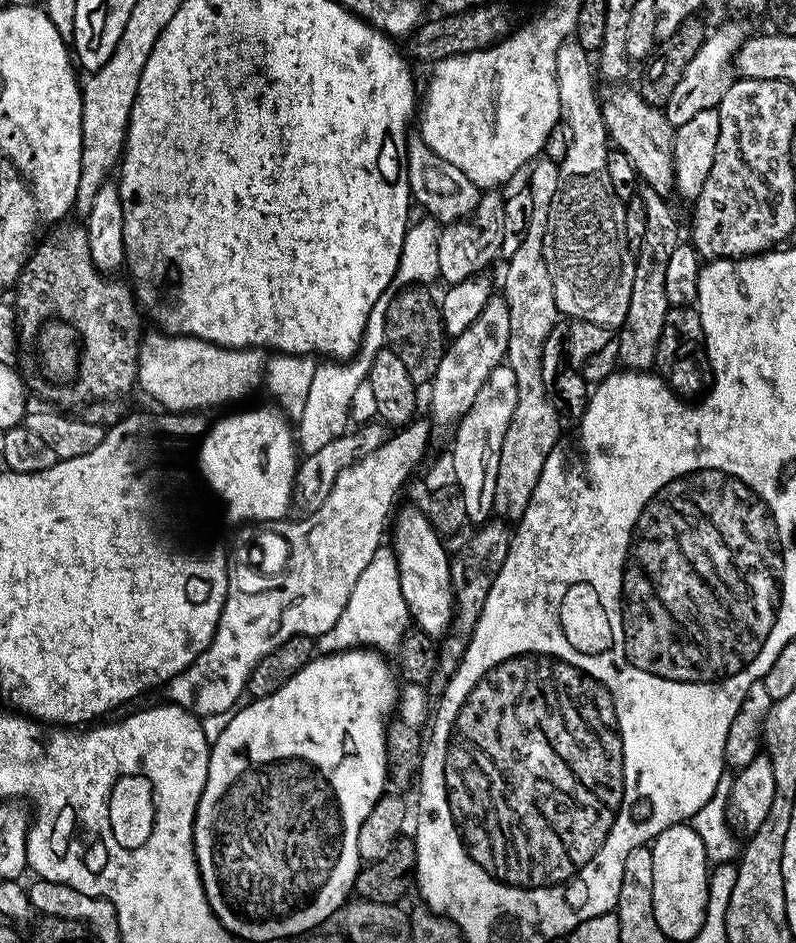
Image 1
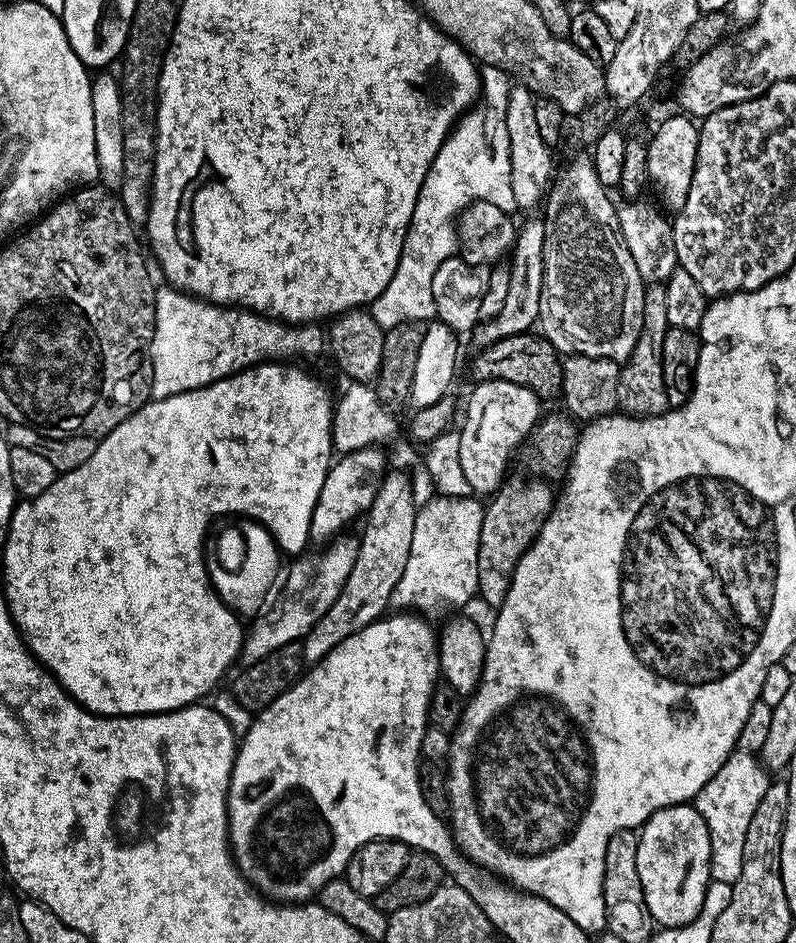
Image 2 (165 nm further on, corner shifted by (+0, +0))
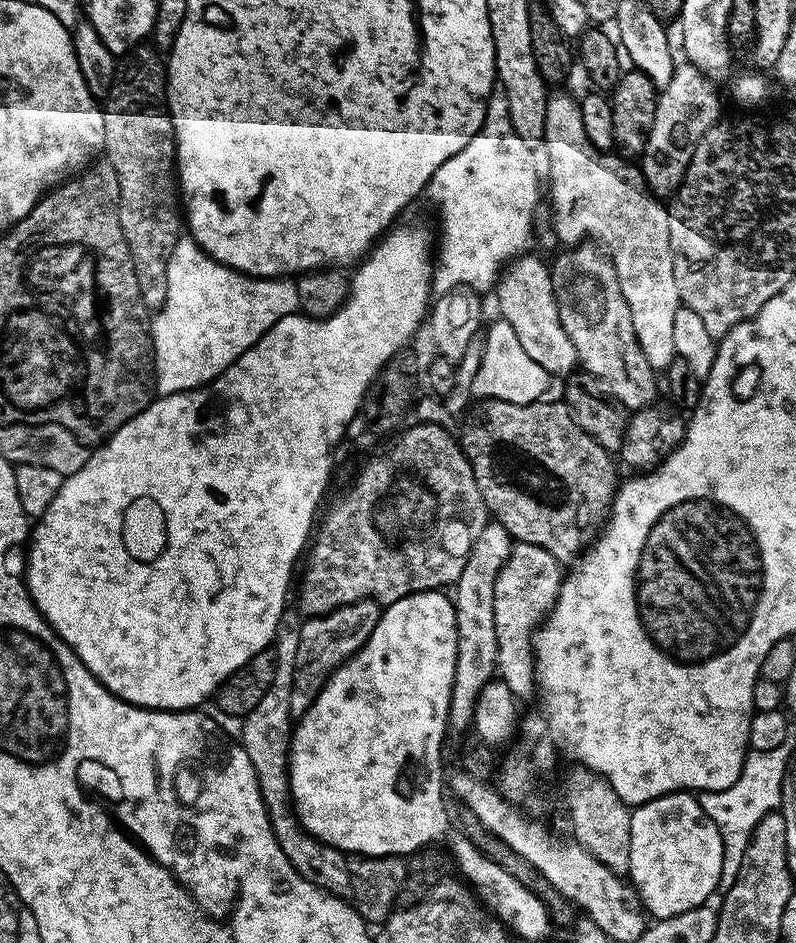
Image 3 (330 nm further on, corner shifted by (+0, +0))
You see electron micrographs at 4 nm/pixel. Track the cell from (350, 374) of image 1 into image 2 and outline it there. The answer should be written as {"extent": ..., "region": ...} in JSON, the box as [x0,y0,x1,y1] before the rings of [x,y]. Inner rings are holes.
{"extent":[370,67,517,329],"region":[[[485,67],[481,71],[481,93],[476,103],[457,120],[446,142],[442,142],[422,182],[422,190],[418,190],[418,202],[414,202],[414,214],[410,218],[398,270],[394,270],[390,286],[386,286],[386,290],[382,290],[380,297],[370,305],[374,322],[378,322],[382,329],[393,328],[410,319],[421,322],[436,320],[432,293],[434,273],[444,260],[457,255],[457,225],[454,221],[465,208],[476,200],[485,200],[509,214],[517,211],[514,190],[510,186],[510,134],[506,134],[506,99],[492,100],[488,93],[507,93],[510,87],[507,75],[509,73],[504,68]]]}

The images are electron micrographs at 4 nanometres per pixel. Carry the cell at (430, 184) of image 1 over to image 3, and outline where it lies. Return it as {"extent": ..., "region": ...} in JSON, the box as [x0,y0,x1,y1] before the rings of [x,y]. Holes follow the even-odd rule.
{"extent":[494,254,579,375],"region":[[[533,254],[517,257],[497,280],[494,297],[498,302],[499,315],[514,329],[522,350],[538,363],[549,375],[571,375],[579,365],[577,350],[569,335],[562,330],[558,306],[554,298],[551,269]]]}

